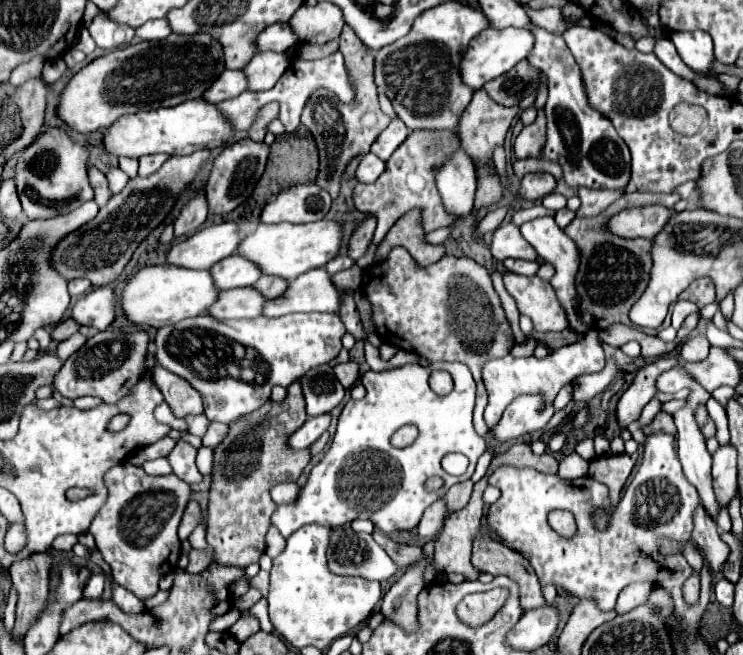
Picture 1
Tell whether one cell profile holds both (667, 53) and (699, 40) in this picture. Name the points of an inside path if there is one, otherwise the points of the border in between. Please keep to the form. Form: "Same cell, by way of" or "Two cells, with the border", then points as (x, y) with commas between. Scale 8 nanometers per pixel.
Two cells, with the border (669, 35), (682, 61), (694, 73), (702, 77)

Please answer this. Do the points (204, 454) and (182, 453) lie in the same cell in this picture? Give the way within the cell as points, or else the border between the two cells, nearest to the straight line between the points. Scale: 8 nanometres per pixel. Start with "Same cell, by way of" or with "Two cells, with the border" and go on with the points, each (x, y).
Two cells, with the border (197, 450), (195, 462), (197, 463), (198, 469), (201, 471), (201, 474), (203, 476)

